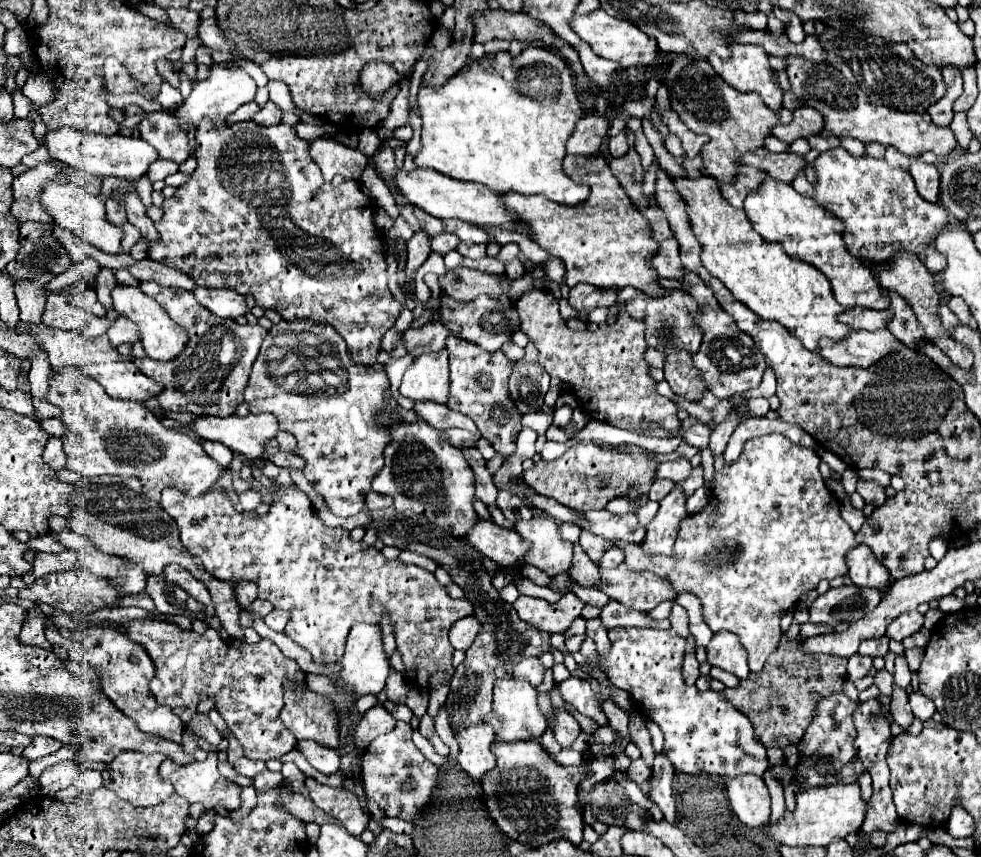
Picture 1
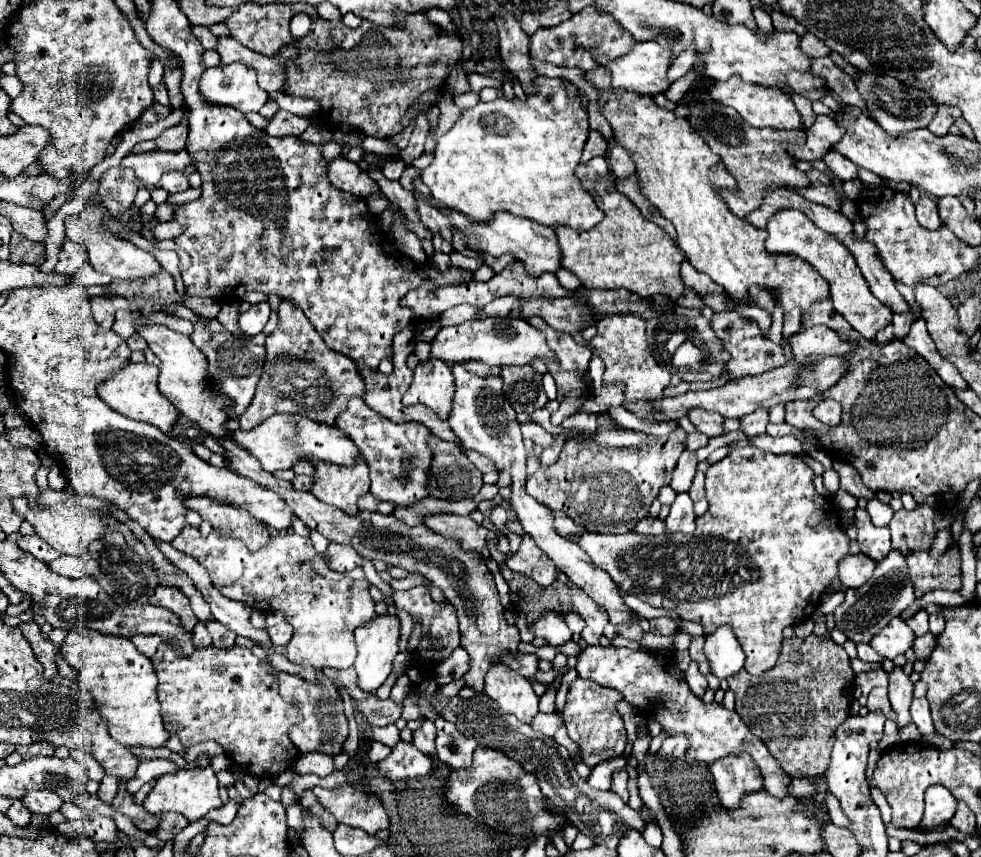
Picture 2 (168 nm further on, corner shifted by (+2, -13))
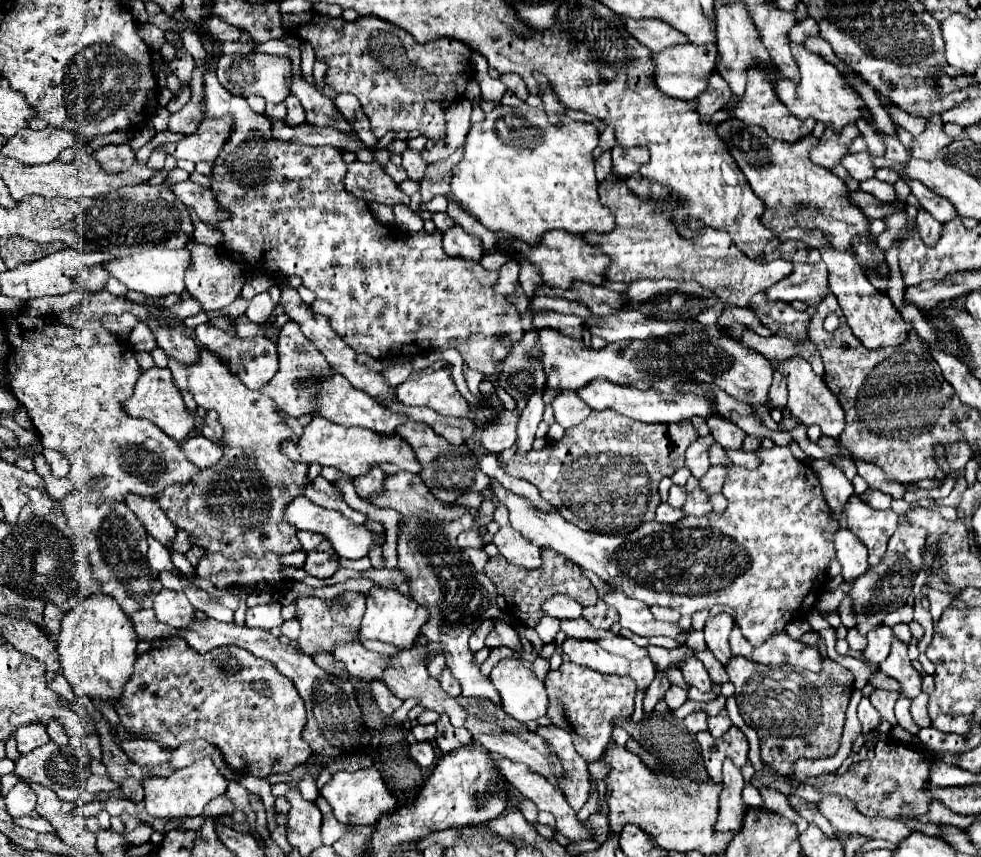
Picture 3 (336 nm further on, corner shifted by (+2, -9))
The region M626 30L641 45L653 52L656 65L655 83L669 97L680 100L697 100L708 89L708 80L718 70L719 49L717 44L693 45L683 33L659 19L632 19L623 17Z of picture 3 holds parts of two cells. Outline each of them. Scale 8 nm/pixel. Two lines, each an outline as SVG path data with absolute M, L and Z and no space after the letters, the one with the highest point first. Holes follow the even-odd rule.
M623 17L626 30L633 35L641 45L648 47L651 52L667 50L668 47L684 46L689 43L683 33L674 29L665 21L659 19L632 19Z
M717 44L668 47L667 50L653 52L656 65L655 83L658 89L669 97L680 100L697 100L708 89L708 80L718 70L719 49Z

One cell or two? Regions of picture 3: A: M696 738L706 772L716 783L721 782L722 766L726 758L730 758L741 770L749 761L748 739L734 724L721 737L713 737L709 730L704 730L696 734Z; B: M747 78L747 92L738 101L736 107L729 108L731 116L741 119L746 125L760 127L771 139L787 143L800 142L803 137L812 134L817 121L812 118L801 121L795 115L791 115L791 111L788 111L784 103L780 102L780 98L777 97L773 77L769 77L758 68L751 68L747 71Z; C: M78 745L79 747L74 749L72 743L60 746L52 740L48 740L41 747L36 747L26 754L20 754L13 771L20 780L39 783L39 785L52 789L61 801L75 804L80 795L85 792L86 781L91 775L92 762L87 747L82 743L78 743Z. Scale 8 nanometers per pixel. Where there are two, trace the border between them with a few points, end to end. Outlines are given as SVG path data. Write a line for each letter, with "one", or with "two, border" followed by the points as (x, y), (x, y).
A: one
B: one
C: one

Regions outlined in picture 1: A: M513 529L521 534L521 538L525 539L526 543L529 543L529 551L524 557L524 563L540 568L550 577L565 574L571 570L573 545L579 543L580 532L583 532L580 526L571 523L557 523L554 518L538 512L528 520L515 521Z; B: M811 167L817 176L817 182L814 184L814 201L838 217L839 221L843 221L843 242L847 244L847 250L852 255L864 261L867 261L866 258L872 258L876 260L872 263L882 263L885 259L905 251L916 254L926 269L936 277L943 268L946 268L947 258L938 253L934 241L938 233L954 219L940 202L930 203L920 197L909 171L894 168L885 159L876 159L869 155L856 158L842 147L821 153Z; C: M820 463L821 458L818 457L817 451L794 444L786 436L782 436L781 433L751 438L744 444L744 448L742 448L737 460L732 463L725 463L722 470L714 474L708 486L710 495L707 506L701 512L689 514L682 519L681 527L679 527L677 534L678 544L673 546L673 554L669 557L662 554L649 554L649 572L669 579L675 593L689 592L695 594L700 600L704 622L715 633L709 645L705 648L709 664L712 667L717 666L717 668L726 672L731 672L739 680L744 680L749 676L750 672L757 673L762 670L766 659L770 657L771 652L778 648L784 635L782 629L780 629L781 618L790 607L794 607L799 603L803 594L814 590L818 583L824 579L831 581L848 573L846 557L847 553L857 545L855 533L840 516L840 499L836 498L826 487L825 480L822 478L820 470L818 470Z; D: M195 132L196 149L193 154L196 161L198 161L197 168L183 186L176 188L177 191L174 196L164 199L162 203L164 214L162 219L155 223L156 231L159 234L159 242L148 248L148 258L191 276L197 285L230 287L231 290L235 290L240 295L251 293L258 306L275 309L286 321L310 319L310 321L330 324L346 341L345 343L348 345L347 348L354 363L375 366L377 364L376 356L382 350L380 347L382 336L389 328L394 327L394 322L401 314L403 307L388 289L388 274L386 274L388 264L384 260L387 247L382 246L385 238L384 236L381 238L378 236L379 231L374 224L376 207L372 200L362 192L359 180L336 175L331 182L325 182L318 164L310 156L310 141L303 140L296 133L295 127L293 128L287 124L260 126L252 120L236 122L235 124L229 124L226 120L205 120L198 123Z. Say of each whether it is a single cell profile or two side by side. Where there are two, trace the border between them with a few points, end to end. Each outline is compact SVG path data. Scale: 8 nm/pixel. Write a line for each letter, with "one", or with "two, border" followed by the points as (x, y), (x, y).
A: two, border (559, 523), (558, 534), (572, 545)
B: one
C: two, border (714, 632), (725, 629), (736, 635), (745, 650), (750, 671)
D: one

